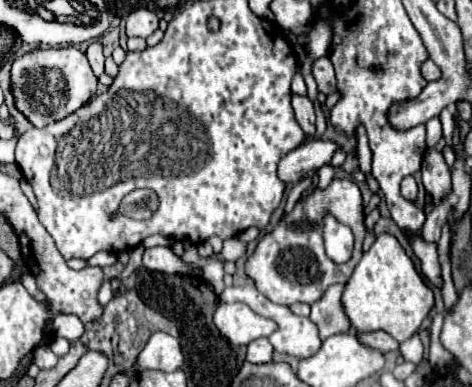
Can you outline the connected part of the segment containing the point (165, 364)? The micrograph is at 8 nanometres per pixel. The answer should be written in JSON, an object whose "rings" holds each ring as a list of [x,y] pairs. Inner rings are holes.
{"rings":[[[157,331],[151,335],[141,355],[137,357],[137,371],[161,369],[161,371],[177,371],[185,363],[185,355],[181,351],[179,339],[165,331]]]}

